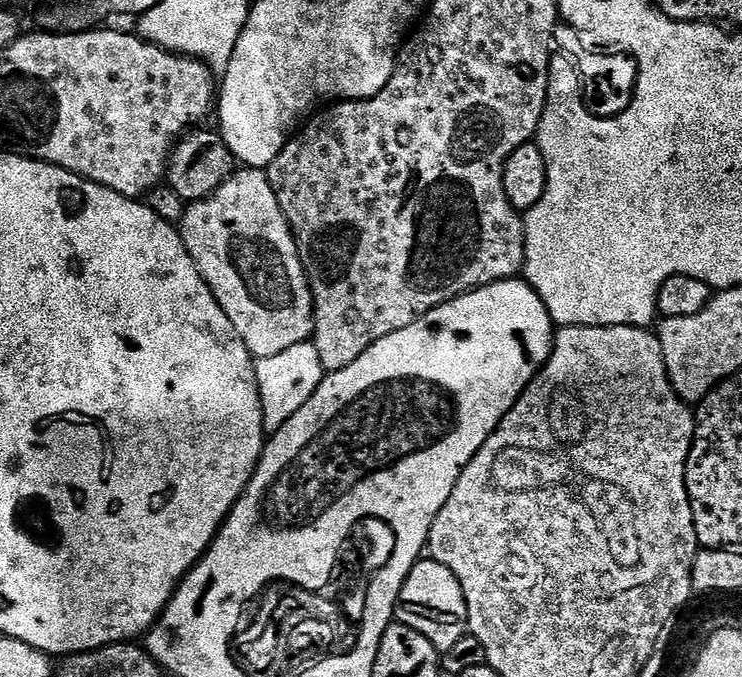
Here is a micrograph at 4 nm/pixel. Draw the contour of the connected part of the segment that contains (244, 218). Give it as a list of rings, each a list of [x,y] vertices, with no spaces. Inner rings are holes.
[[[241,167],[233,172],[207,200],[193,200],[185,207],[178,231],[218,306],[222,306],[226,318],[230,318],[234,330],[253,357],[282,354],[282,350],[305,343],[311,337],[312,291],[300,261],[296,239],[282,214],[276,191],[270,186],[267,171]]]

